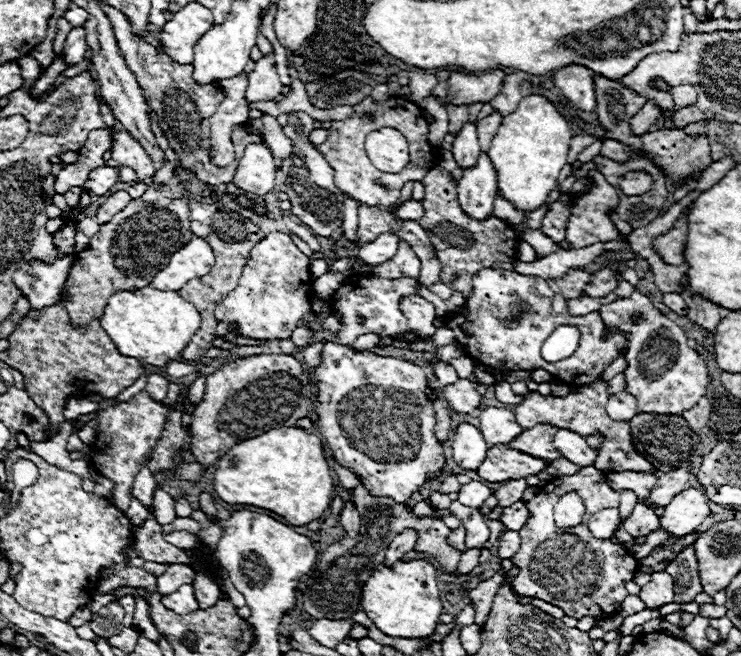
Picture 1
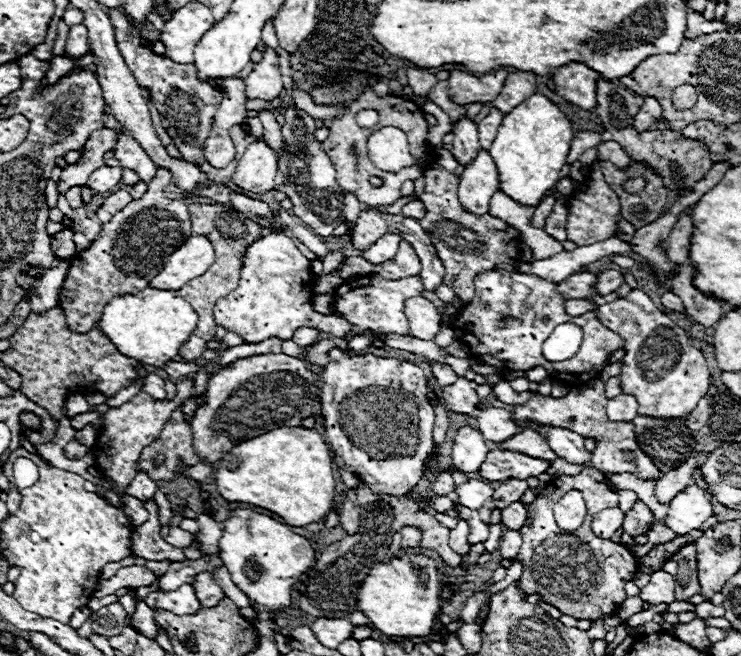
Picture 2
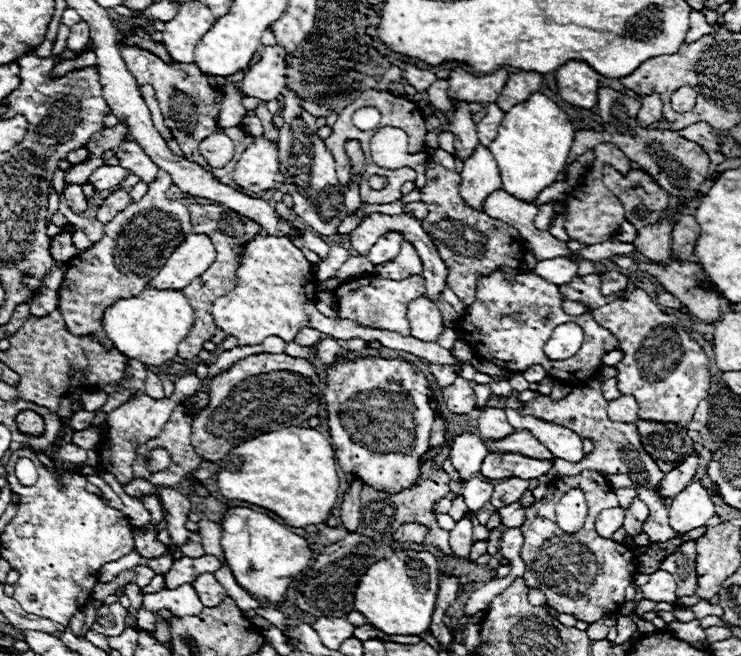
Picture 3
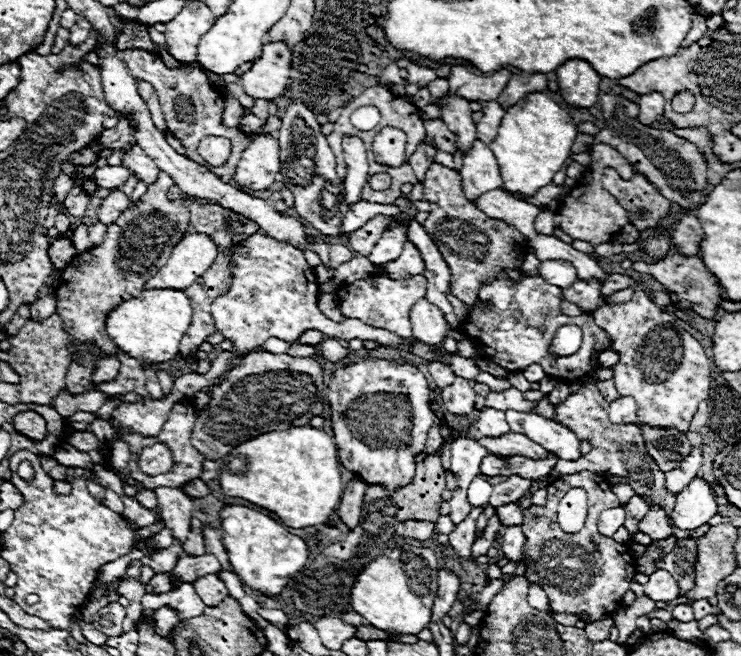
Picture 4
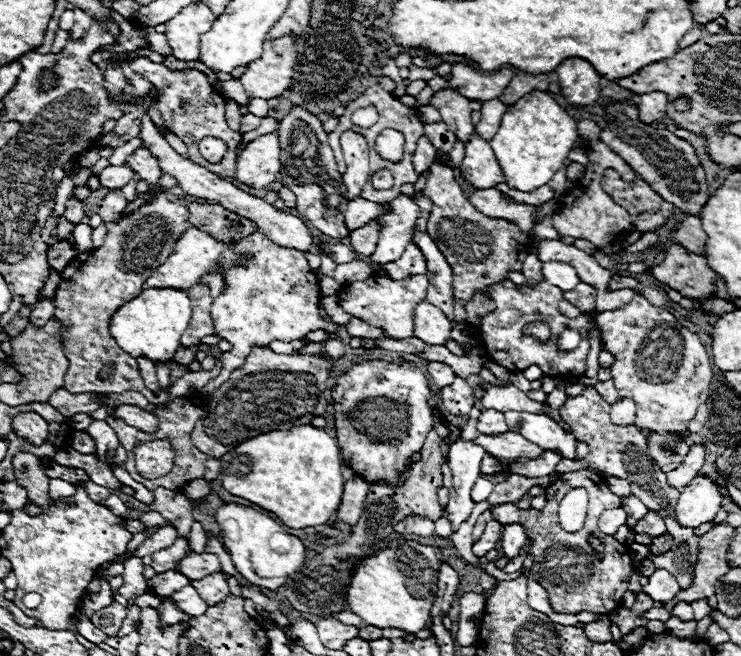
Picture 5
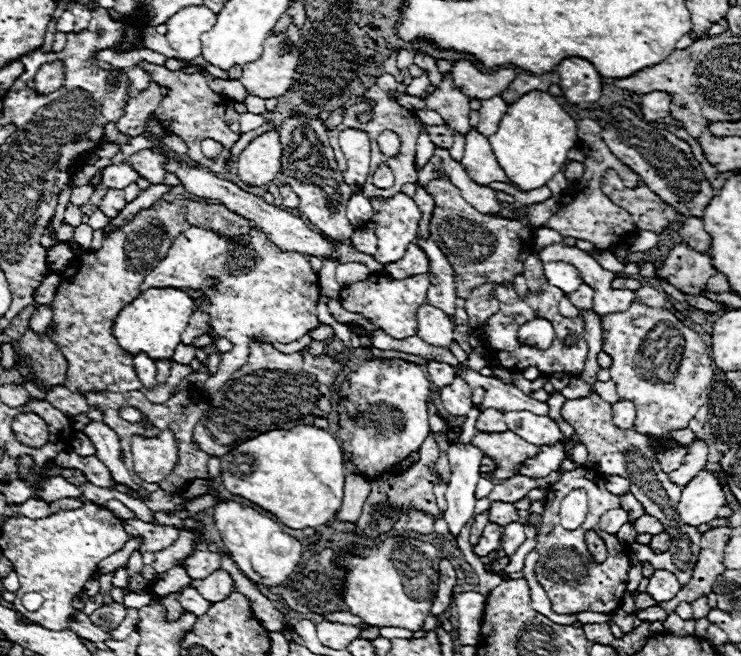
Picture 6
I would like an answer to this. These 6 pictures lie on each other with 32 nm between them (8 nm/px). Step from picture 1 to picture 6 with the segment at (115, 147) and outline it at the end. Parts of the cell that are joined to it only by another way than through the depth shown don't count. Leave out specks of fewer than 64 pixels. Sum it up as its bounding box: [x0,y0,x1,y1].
[128,150,164,184]

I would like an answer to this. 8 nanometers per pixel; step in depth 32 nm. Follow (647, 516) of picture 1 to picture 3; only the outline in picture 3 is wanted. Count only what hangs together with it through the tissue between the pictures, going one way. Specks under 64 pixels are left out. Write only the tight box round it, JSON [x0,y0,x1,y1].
[624,498,650,536]

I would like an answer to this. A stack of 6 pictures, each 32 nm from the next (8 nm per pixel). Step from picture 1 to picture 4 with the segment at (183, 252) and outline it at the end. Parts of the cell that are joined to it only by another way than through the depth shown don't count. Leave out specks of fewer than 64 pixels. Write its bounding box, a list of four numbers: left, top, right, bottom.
[144,234,218,290]

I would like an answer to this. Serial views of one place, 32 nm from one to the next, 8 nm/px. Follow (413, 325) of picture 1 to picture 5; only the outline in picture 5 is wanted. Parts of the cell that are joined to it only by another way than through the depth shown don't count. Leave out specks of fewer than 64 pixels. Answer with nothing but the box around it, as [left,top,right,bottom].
[414,300,452,346]

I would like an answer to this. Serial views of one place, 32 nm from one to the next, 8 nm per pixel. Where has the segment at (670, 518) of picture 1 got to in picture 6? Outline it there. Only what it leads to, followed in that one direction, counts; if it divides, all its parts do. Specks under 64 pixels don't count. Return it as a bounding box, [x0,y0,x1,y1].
[678,472,724,526]

